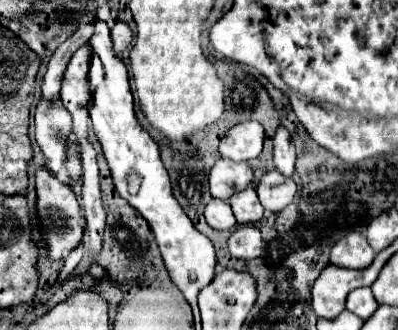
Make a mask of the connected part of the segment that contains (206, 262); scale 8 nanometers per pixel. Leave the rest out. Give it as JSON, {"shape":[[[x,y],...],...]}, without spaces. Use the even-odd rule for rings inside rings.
{"shape":[[[105,21],[95,23],[95,35],[87,43],[93,49],[93,59],[91,59],[91,71],[89,71],[89,83],[91,83],[91,105],[89,105],[89,115],[95,127],[95,135],[103,147],[105,159],[111,169],[113,183],[121,197],[135,207],[149,223],[157,245],[161,249],[161,255],[165,259],[165,265],[169,269],[169,275],[173,283],[179,287],[179,291],[187,297],[187,301],[197,307],[197,293],[213,281],[213,271],[215,271],[215,249],[213,243],[195,229],[179,201],[173,197],[171,183],[167,169],[161,161],[159,155],[159,145],[151,139],[151,135],[139,125],[135,117],[135,107],[133,107],[133,95],[129,87],[129,73],[125,63],[115,55],[109,27]],[[137,171],[143,181],[141,189],[137,195],[131,195],[127,191],[127,173]]]}

